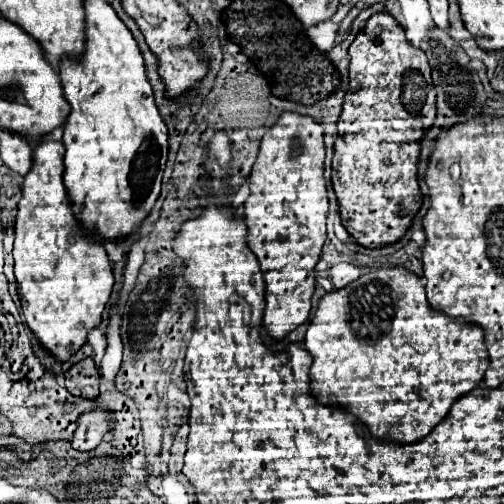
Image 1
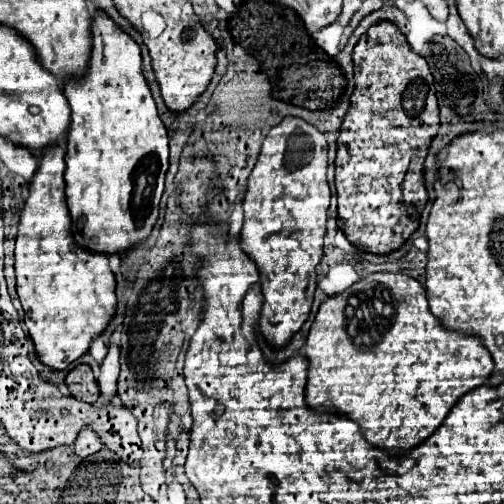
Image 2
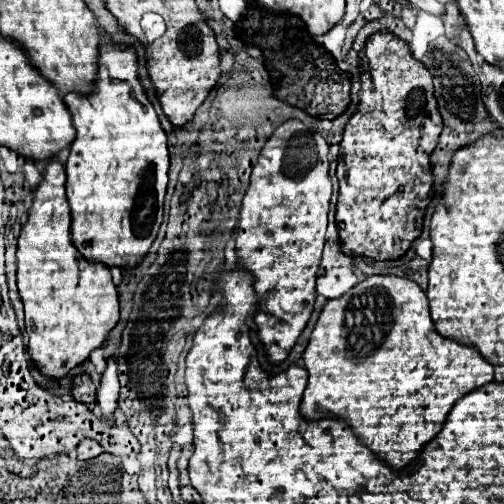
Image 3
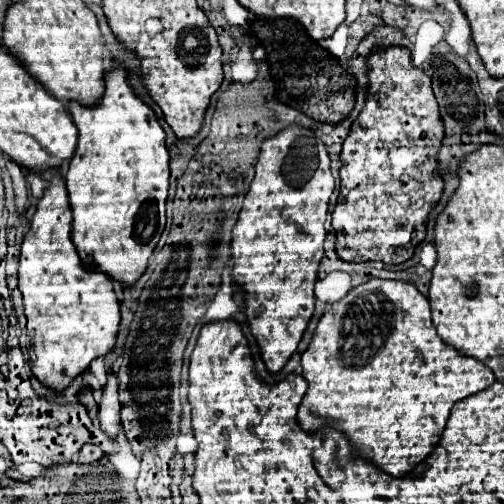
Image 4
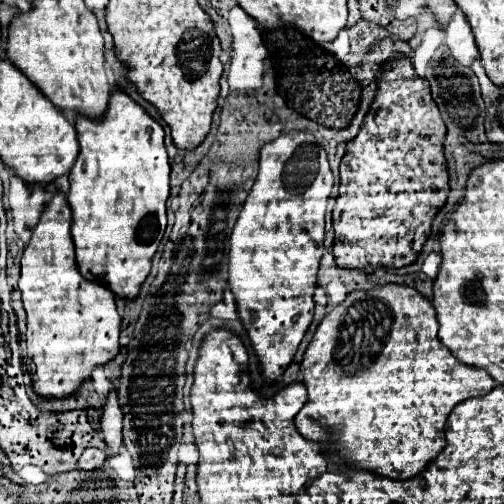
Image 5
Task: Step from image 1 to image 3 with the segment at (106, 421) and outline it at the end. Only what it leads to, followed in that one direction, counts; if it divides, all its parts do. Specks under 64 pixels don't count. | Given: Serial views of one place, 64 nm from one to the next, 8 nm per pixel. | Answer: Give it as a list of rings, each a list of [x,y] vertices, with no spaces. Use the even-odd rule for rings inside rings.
[[[84,438],[76,448],[78,460],[90,460],[90,458],[94,458],[98,454],[102,454],[102,446],[96,440],[90,440],[90,438]]]

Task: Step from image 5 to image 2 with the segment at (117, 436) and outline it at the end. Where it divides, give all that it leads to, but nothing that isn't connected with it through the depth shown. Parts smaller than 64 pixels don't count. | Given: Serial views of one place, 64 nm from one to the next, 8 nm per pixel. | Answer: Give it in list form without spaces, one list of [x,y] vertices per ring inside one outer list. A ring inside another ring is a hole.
[[[112,342],[108,348],[108,354],[100,366],[100,376],[98,376],[98,386],[100,386],[100,400],[108,402],[116,394],[116,380],[120,372],[120,348]]]

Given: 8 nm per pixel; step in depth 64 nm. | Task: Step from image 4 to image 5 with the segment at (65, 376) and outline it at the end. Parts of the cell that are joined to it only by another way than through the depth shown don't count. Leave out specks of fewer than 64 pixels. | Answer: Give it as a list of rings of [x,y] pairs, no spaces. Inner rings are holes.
[[[56,190],[52,200],[44,206],[38,224],[32,230],[32,238],[22,254],[22,272],[18,288],[22,292],[24,310],[28,314],[26,330],[26,348],[28,348],[28,372],[36,394],[46,398],[64,398],[78,390],[78,386],[90,378],[90,372],[98,364],[106,364],[118,354],[118,336],[120,336],[120,314],[116,310],[116,300],[110,288],[102,286],[98,280],[86,280],[76,264],[74,244],[70,236],[72,212],[66,200],[66,194]]]

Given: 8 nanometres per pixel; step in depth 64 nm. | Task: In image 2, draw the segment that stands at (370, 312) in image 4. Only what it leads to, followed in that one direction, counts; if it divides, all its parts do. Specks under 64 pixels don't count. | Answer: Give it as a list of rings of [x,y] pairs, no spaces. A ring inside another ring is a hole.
[[[402,272],[368,274],[342,294],[326,298],[300,352],[310,362],[306,402],[314,410],[330,410],[356,420],[370,444],[392,454],[424,442],[444,422],[450,408],[466,392],[482,386],[494,370],[482,338],[444,328],[428,310],[424,286]]]

